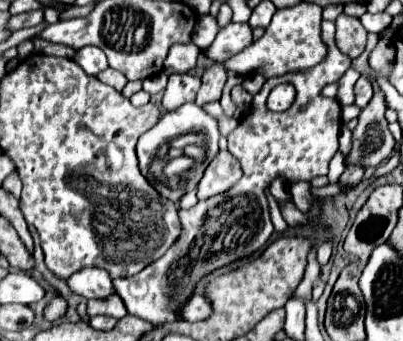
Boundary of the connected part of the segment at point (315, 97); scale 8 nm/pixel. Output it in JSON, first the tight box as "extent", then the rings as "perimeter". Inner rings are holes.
{"extent":[113,21,351,325],"perimeter":[[[333,21],[321,23],[321,39],[329,49],[325,61],[313,69],[305,69],[305,73],[287,73],[285,77],[267,79],[261,91],[253,95],[249,113],[241,119],[237,129],[229,133],[229,151],[243,165],[243,177],[237,181],[237,185],[233,185],[233,189],[227,193],[199,201],[191,209],[179,209],[183,231],[173,247],[141,273],[113,281],[131,315],[141,317],[153,325],[181,321],[181,317],[177,317],[177,309],[189,301],[199,279],[213,273],[215,269],[255,255],[271,237],[273,223],[265,195],[267,185],[277,177],[283,177],[287,183],[297,183],[311,181],[317,175],[327,175],[329,161],[339,149],[337,137],[341,129],[341,105],[337,99],[325,99],[321,89],[327,83],[339,81],[349,69],[351,59],[345,57],[335,45]],[[279,81],[295,83],[297,89],[295,103],[283,113],[275,113],[265,107],[269,89],[273,89]]]}

